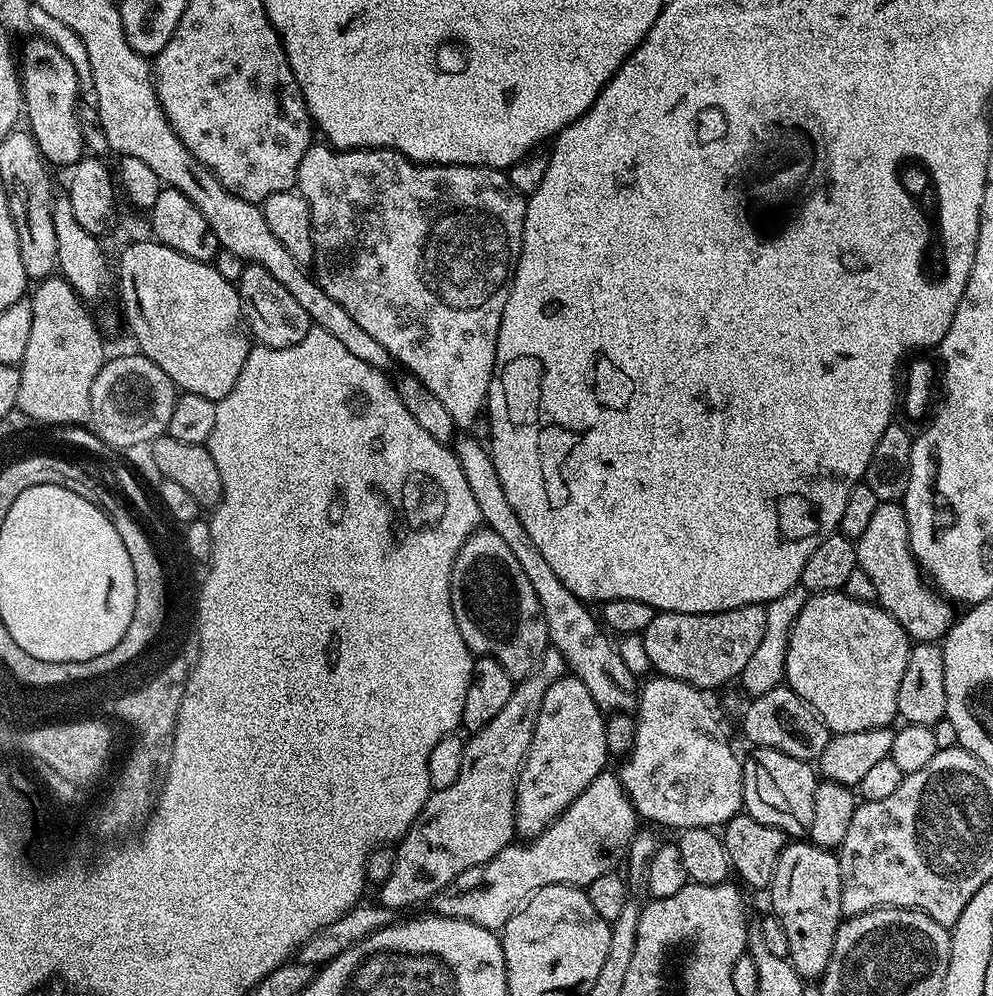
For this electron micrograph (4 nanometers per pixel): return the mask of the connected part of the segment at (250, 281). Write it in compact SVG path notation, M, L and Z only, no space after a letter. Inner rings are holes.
M245 263L238 291L240 305L244 307L244 319L251 335L263 347L289 348L302 342L302 338L306 338L308 331L314 327L312 319L307 316L297 299L260 264Z

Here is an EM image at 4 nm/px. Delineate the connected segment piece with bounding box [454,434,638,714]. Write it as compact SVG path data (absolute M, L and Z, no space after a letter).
M460 434L455 437L454 451L458 458L458 466L462 466L462 474L466 474L466 482L470 482L470 490L478 501L480 517L483 523L506 546L510 546L514 558L518 558L518 566L522 566L522 574L530 578L530 586L538 594L538 600L544 610L548 626L548 638L551 647L559 650L568 664L568 672L576 676L594 698L596 705L605 713L632 712L638 704L638 676L622 662L620 649L613 637L602 627L601 621L592 617L592 612L585 601L577 598L558 574L550 567L550 562L542 558L538 546L534 546L534 538L526 534L526 526L514 514L514 506L510 506L510 498L506 498L506 490L502 490L502 478L498 478L498 470L492 461L492 453L475 440L472 434Z

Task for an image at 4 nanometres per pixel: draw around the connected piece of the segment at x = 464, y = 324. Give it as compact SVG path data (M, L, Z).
M324 142L313 143L306 150L298 166L296 188L306 197L312 215L312 254L314 257L314 279L335 302L338 302L362 326L375 341L380 342L397 365L405 364L407 371L417 376L424 385L450 410L457 429L468 430L476 419L481 419L488 403L488 391L492 371L496 365L496 343L502 310L510 294L524 233L525 197L508 181L507 171L498 168L481 168L478 164L418 164L403 156L394 148L345 148L329 146Z

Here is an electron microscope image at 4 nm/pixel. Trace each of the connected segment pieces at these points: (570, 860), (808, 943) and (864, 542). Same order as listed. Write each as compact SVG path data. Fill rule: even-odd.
M605 770L574 798L574 802L539 836L505 846L490 862L474 866L441 892L432 895L431 911L438 916L469 920L483 928L503 929L504 923L535 892L551 884L586 886L598 874L613 871L615 852L627 849L638 831L638 813L615 771Z
M811 842L789 843L778 858L771 892L771 911L782 922L786 940L790 942L787 959L791 960L793 968L802 978L823 977L832 957L836 931L842 923L839 855Z
M880 503L855 545L857 565L874 581L876 603L900 623L913 641L943 641L954 623L954 604L936 591L916 561L908 541L908 519L903 503Z

